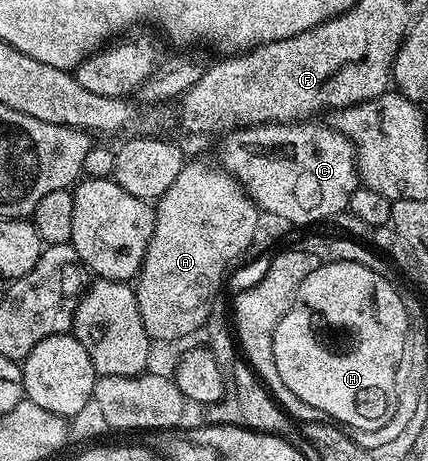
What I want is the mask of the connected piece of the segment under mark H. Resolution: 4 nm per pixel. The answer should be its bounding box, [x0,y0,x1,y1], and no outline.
[269,262,407,431]

